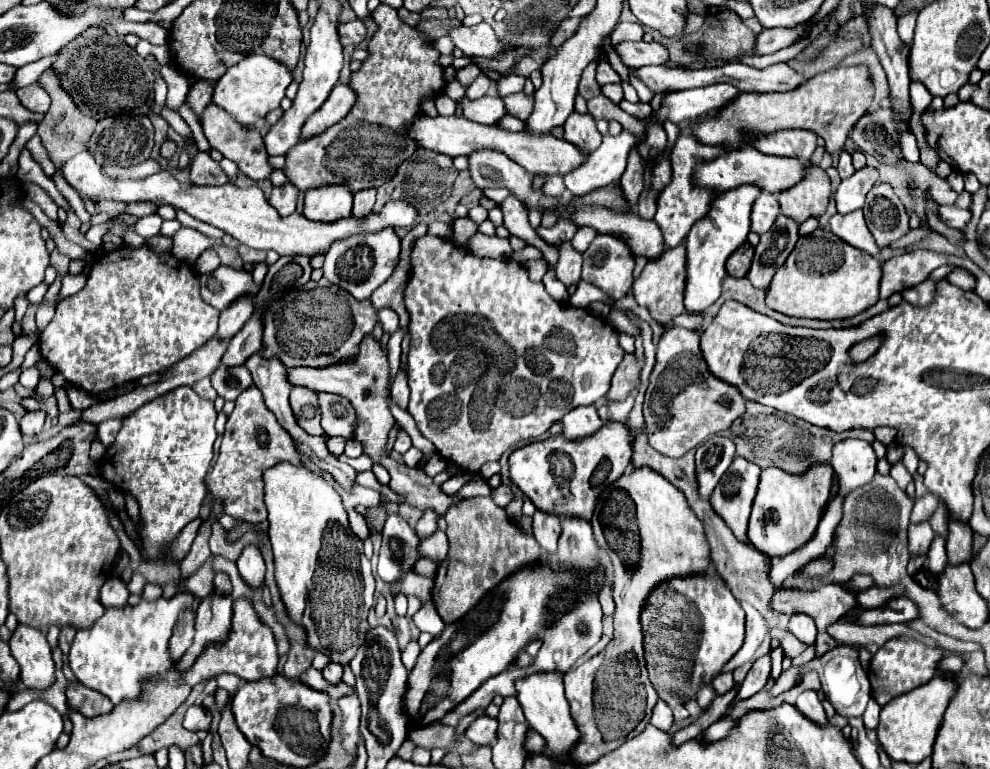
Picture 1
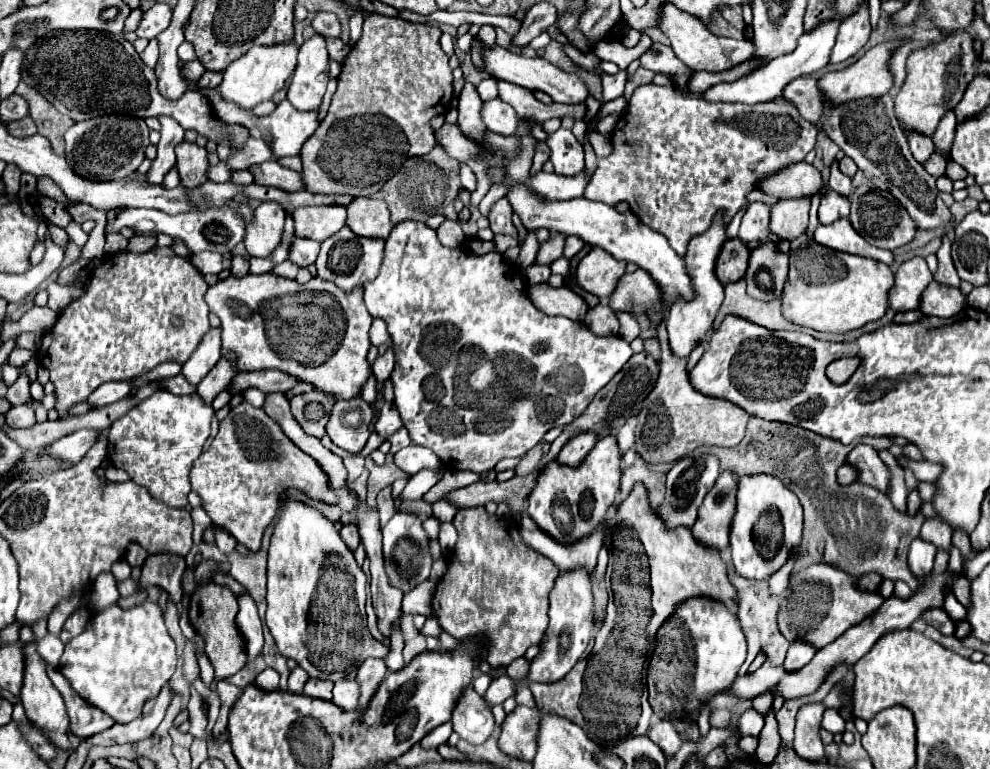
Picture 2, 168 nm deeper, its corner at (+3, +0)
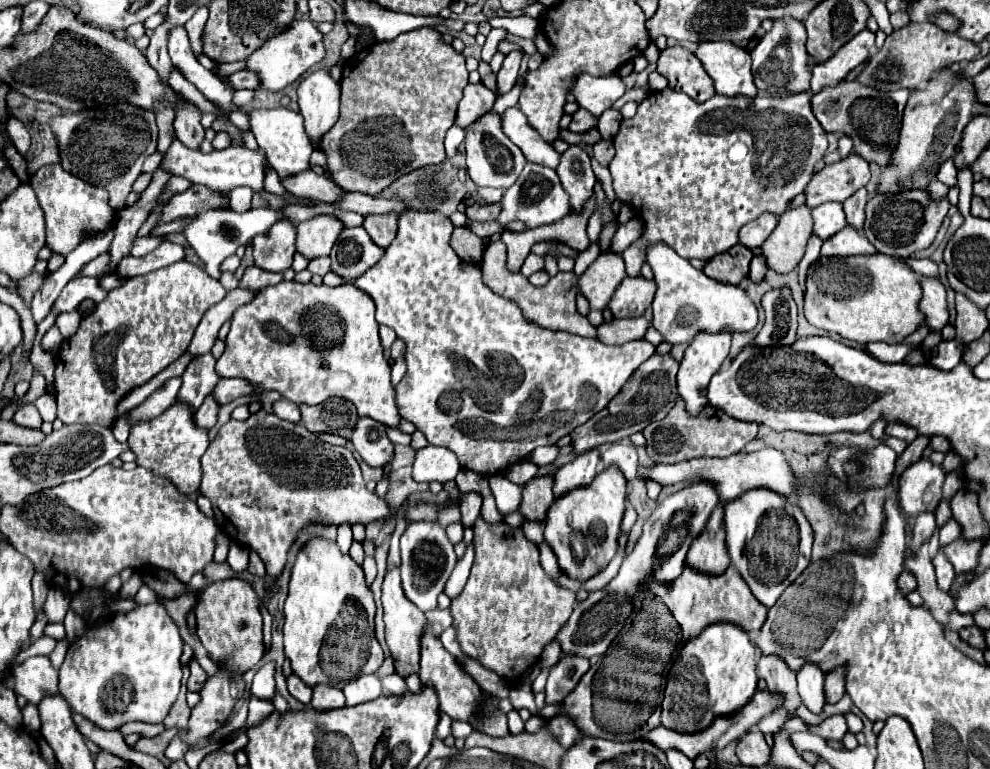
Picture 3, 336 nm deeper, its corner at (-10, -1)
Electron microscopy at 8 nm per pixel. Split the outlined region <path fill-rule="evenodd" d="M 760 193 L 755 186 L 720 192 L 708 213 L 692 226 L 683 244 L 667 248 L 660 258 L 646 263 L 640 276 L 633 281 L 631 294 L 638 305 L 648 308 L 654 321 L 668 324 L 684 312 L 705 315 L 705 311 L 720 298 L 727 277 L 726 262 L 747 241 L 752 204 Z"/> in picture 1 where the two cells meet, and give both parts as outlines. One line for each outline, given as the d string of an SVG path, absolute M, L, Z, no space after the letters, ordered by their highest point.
M742 186L720 192L712 201L708 213L692 226L685 239L685 313L705 315L722 293L723 282L727 277L728 257L747 241L750 233L752 204L761 193L755 186Z
M685 244L672 249L667 248L660 258L648 261L642 269L640 276L633 281L631 294L636 303L648 308L651 318L661 324L668 324L677 315L685 312Z

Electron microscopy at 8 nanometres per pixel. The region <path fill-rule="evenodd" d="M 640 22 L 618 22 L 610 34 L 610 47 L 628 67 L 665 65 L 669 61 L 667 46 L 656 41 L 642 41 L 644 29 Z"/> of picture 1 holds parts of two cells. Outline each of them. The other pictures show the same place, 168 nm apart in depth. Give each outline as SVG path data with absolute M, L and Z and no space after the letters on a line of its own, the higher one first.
M618 22L612 34L610 34L610 47L615 49L617 45L623 42L638 42L642 40L644 35L644 29L640 22Z
M656 41L623 42L615 47L615 52L624 65L632 68L665 65L669 61L667 46Z

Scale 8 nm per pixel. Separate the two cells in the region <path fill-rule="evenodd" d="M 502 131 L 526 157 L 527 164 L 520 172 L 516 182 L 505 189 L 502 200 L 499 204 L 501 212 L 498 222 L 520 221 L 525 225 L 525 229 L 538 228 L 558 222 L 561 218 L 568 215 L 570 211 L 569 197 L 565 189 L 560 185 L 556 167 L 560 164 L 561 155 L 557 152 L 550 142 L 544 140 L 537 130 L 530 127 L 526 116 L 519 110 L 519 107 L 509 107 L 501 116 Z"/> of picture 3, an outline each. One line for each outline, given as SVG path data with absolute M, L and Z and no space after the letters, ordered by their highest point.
M509 107L500 117L502 131L518 146L527 162L552 169L560 164L560 153L550 142L544 140L537 130L530 127L519 107Z
M530 162L525 164L516 182L510 188L505 189L499 204L501 212L497 217L498 222L500 222L500 218L506 224L520 221L525 225L525 229L538 228L558 222L558 220L568 215L570 211L569 197L565 189L560 185L556 169Z

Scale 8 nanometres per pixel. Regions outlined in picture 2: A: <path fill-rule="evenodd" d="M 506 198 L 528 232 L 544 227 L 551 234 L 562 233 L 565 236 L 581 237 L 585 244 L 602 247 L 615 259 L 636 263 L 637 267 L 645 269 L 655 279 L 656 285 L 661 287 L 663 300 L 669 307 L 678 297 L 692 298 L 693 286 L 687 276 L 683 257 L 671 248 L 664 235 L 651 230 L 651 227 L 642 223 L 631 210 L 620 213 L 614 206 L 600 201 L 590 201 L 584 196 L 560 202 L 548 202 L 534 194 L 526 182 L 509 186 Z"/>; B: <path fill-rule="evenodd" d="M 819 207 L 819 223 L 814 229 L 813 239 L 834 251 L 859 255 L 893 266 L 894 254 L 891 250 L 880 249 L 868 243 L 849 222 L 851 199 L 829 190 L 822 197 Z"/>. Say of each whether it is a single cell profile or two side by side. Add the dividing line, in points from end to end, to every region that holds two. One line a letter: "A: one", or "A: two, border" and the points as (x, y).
A: one
B: two, border (847, 218), (841, 217), (828, 224), (820, 224)

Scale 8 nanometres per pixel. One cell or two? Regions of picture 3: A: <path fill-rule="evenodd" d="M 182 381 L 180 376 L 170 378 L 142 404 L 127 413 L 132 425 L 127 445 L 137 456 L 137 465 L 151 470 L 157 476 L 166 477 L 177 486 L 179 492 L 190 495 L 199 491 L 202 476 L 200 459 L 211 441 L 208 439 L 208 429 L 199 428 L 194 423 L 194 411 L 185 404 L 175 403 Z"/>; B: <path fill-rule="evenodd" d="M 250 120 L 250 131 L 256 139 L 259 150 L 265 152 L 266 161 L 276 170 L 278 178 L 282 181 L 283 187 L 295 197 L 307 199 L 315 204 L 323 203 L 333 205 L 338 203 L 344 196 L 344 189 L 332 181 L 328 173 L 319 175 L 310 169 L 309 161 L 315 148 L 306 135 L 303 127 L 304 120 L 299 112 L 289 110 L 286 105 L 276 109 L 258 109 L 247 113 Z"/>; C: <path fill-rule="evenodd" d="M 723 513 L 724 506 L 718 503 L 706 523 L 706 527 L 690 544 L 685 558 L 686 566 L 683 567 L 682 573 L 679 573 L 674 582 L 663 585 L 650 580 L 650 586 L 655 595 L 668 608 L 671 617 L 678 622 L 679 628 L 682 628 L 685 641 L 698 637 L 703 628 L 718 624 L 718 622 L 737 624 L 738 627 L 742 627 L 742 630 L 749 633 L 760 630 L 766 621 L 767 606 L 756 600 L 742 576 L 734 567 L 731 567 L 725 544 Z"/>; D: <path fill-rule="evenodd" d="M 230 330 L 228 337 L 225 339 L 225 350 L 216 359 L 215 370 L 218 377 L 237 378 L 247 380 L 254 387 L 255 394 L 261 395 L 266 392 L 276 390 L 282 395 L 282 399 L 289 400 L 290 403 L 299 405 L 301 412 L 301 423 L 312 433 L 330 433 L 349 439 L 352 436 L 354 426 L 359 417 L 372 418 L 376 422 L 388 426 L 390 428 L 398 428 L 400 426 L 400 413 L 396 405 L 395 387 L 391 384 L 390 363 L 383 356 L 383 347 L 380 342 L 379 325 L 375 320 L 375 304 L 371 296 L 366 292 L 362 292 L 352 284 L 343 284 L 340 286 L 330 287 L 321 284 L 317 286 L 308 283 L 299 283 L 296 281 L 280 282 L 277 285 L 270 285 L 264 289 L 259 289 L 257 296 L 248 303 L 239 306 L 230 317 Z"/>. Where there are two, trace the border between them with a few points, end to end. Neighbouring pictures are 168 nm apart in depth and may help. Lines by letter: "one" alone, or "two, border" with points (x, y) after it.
A: two, border (174, 403), (158, 415), (147, 420), (140, 420), (132, 425)
B: two, border (309, 169), (300, 171), (295, 175), (290, 175), (282, 181)
C: two, border (686, 566), (713, 575), (720, 574), (727, 567), (730, 567)
D: two, border (299, 405), (314, 405), (330, 396), (336, 396), (347, 399), (359, 416)

